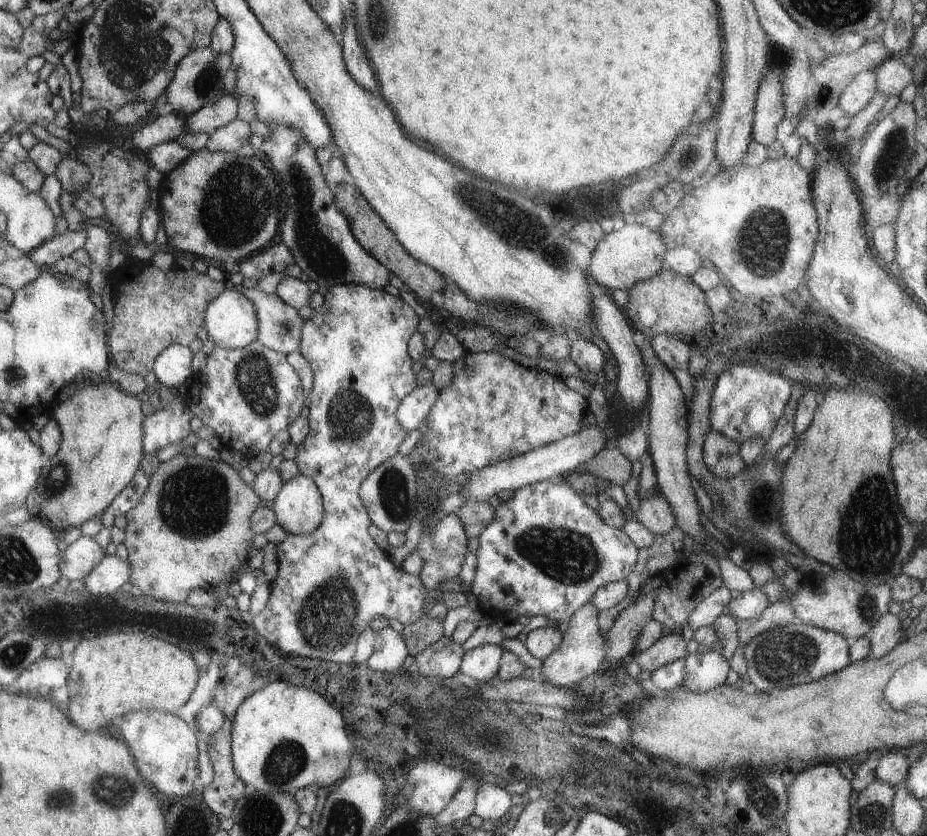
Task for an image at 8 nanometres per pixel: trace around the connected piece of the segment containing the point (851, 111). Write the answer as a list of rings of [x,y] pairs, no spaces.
[[[873,70],[858,72],[847,83],[836,105],[843,110],[845,115],[852,117],[871,100],[877,91],[876,76]]]

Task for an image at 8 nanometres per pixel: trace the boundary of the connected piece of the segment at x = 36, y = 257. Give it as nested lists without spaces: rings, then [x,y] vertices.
[[[65,230],[61,235],[54,234],[43,244],[27,253],[29,260],[41,268],[48,268],[52,263],[64,256],[82,248],[86,239],[86,232],[72,232]]]

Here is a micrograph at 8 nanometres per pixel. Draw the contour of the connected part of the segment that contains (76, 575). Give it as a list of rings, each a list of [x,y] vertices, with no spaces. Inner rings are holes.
[[[79,535],[60,552],[58,569],[69,582],[83,578],[105,555],[93,537]]]

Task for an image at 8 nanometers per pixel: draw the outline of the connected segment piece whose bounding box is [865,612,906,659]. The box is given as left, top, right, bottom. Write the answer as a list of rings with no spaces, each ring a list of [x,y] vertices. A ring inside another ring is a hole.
[[[886,612],[877,619],[866,634],[870,642],[870,649],[865,659],[877,658],[888,653],[903,639],[905,633],[897,615]]]

